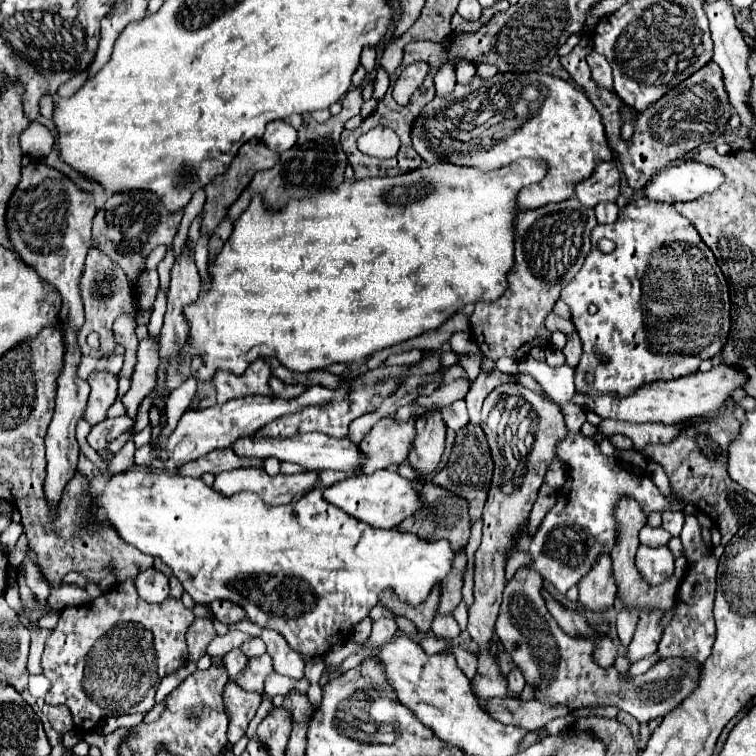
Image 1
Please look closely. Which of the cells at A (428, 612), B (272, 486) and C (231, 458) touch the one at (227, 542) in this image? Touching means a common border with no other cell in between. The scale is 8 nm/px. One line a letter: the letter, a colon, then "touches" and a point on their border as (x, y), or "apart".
A: touches (406, 603)
B: touches (252, 492)
C: touches (187, 475)

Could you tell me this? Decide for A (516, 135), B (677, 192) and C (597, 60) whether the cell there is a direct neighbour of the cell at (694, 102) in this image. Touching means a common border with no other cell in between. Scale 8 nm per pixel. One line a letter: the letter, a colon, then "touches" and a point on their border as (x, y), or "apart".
A: touches (599, 113)
B: touches (665, 168)
C: touches (591, 76)

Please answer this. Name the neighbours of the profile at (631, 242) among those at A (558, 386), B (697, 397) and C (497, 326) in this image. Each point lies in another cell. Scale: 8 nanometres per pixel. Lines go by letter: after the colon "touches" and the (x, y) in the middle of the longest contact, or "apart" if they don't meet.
A: touches (573, 380)
B: touches (637, 390)
C: touches (582, 263)

